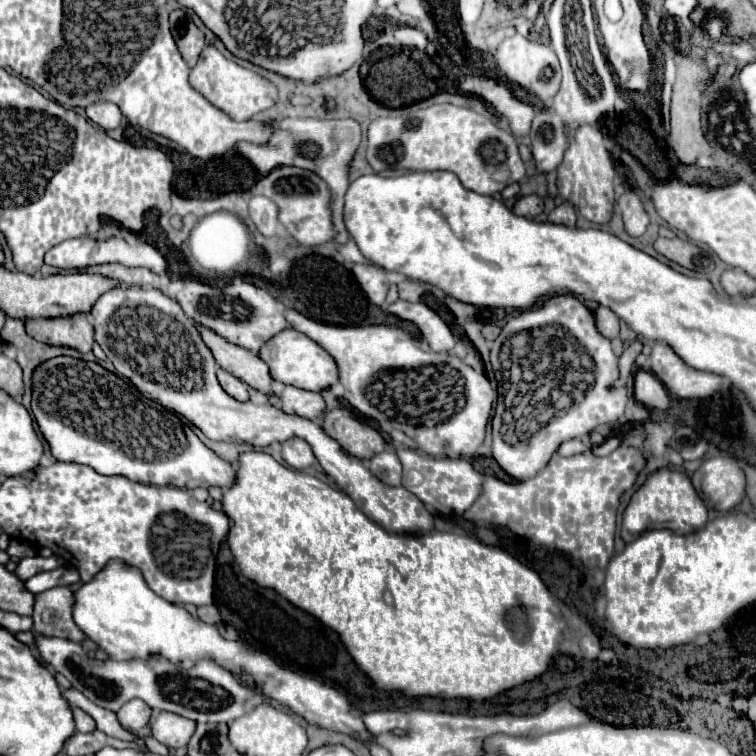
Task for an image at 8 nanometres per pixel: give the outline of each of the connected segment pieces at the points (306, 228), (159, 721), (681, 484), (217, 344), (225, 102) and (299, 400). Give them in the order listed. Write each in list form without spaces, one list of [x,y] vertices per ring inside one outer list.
[[[276,167],[264,179],[260,179],[254,189],[254,195],[270,197],[280,209],[280,221],[296,239],[298,245],[322,245],[332,241],[336,231],[332,225],[332,209],[330,209],[330,189],[324,179],[316,173],[298,169],[298,167]]]
[[[166,711],[158,713],[158,717],[152,721],[154,739],[168,745],[170,749],[186,747],[194,729],[196,729],[196,723],[192,719],[180,717],[176,713],[166,713]]]
[[[662,467],[646,477],[644,485],[632,495],[628,507],[624,509],[622,517],[622,539],[624,543],[632,543],[636,537],[640,537],[644,531],[660,525],[680,519],[680,533],[688,533],[694,529],[704,527],[708,519],[708,509],[704,501],[698,497],[696,489],[690,483],[690,477],[680,471],[672,471],[668,467]]]
[[[196,323],[196,327],[200,329],[200,337],[206,343],[206,347],[212,351],[216,363],[232,373],[234,377],[238,377],[240,381],[244,381],[246,385],[250,385],[252,389],[264,393],[264,395],[274,395],[272,389],[272,377],[270,377],[270,367],[268,363],[256,355],[254,351],[248,351],[240,345],[230,343],[228,339],[224,339],[222,335],[214,333],[212,329]]]
[[[208,45],[202,55],[198,65],[190,71],[190,85],[200,91],[214,107],[226,111],[234,121],[248,121],[260,111],[266,111],[278,103],[278,89],[272,81],[266,77],[226,59],[214,45]]]
[[[286,385],[280,391],[280,399],[282,399],[286,413],[300,415],[300,417],[306,417],[306,419],[318,419],[326,409],[326,401],[320,393],[298,389],[298,387],[292,387],[292,385]]]

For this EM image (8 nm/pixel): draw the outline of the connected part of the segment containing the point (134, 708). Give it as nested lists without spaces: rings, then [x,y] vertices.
[[[130,699],[118,711],[120,725],[128,731],[134,731],[134,733],[140,731],[142,727],[146,727],[150,723],[150,717],[152,717],[152,709],[140,699]]]

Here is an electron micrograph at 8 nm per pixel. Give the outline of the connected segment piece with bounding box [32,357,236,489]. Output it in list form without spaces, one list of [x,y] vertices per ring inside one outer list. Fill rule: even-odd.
[[[54,357],[42,363],[34,371],[32,411],[52,455],[58,461],[88,465],[96,473],[108,477],[120,475],[138,483],[174,485],[180,489],[230,489],[236,483],[236,469],[232,463],[224,461],[210,447],[206,447],[188,423],[184,423],[174,411],[164,409],[160,403],[144,399],[144,395],[128,379],[106,371],[100,363],[88,363],[72,357]]]

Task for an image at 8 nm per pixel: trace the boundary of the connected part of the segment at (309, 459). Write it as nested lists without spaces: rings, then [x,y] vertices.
[[[288,439],[288,441],[284,441],[282,443],[282,459],[286,461],[288,467],[298,469],[298,471],[310,467],[316,461],[312,449],[302,439]]]

